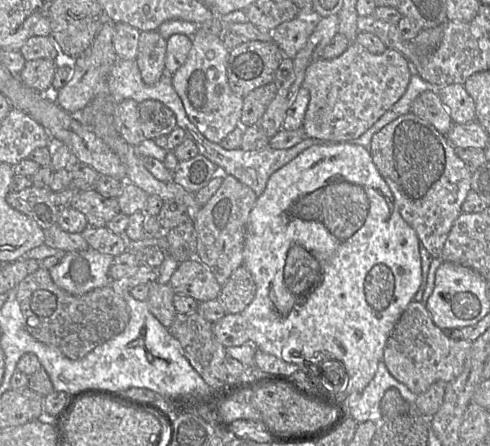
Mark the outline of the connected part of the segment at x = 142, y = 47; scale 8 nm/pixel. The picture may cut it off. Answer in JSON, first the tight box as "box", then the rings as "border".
{"box":[136,31,166,85],"border":[[[158,31],[140,32],[136,60],[147,85],[157,83],[165,70],[166,41]]]}

